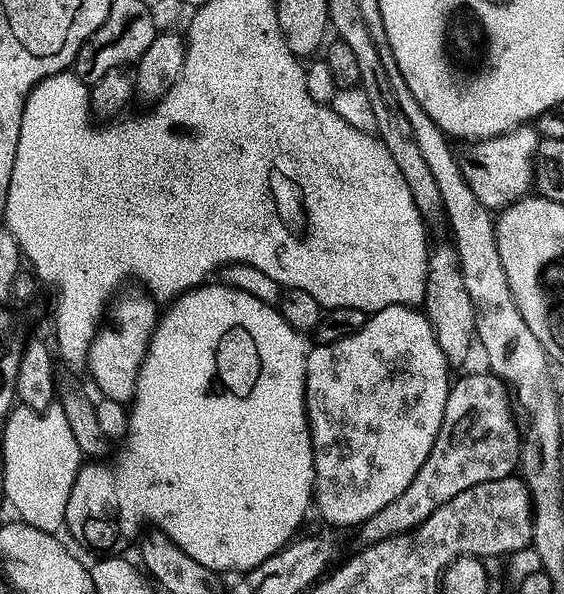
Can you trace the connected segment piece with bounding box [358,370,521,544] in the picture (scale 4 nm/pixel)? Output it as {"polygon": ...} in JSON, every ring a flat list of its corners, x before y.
{"polygon":[[487,371,472,372,453,383,448,390,442,426,434,438,434,446,422,462,422,470,414,474,414,482,378,514,359,525,361,541,373,544,403,532,410,532,428,518,438,506,450,502,462,490,478,486,478,482,494,482,517,471,520,462,520,438,514,419,514,404,503,380]]}

